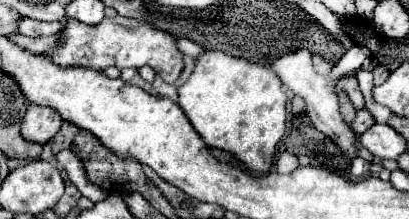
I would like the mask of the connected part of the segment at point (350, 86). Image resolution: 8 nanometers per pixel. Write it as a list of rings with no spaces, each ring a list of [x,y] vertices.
[[[343,77],[343,79],[339,79],[337,91],[339,91],[339,89],[343,89],[343,91],[349,95],[351,103],[355,105],[355,109],[363,109],[363,107],[365,107],[365,101],[363,101],[363,95],[361,95],[361,91],[359,91],[359,83],[357,83],[355,77]]]

